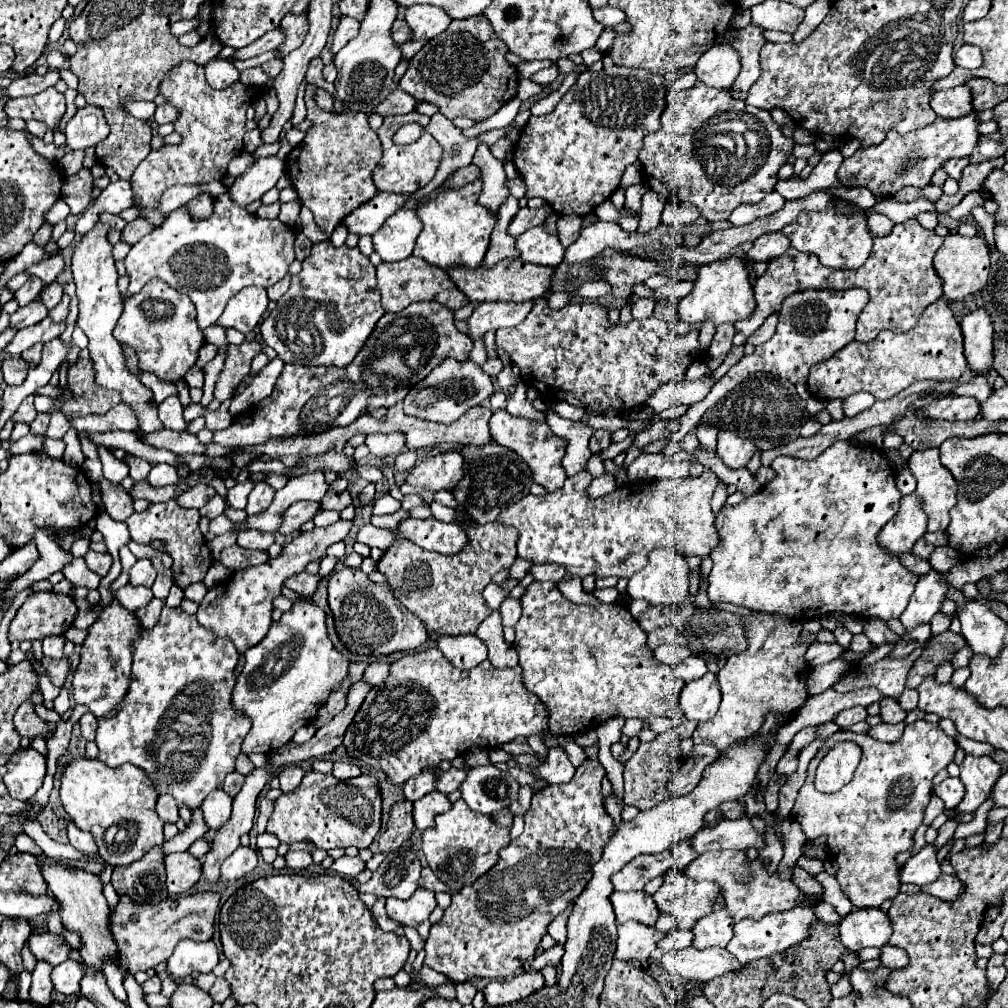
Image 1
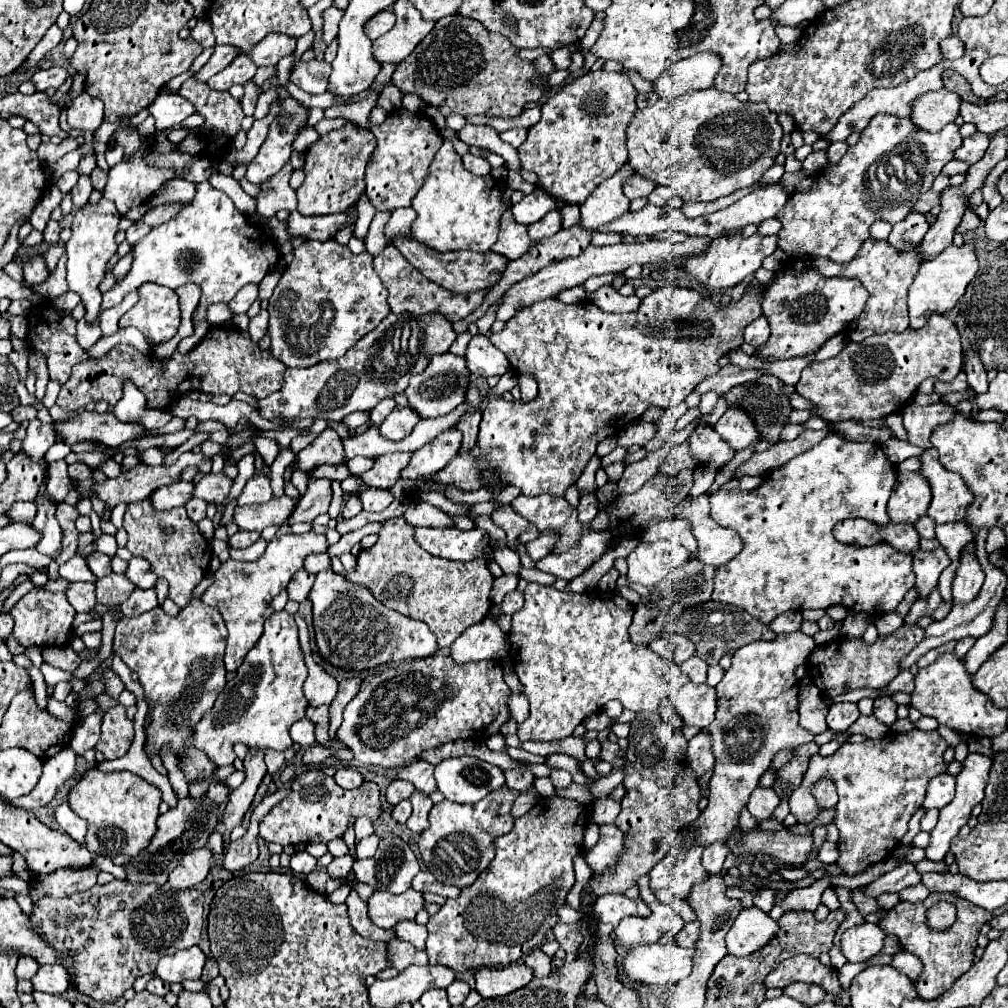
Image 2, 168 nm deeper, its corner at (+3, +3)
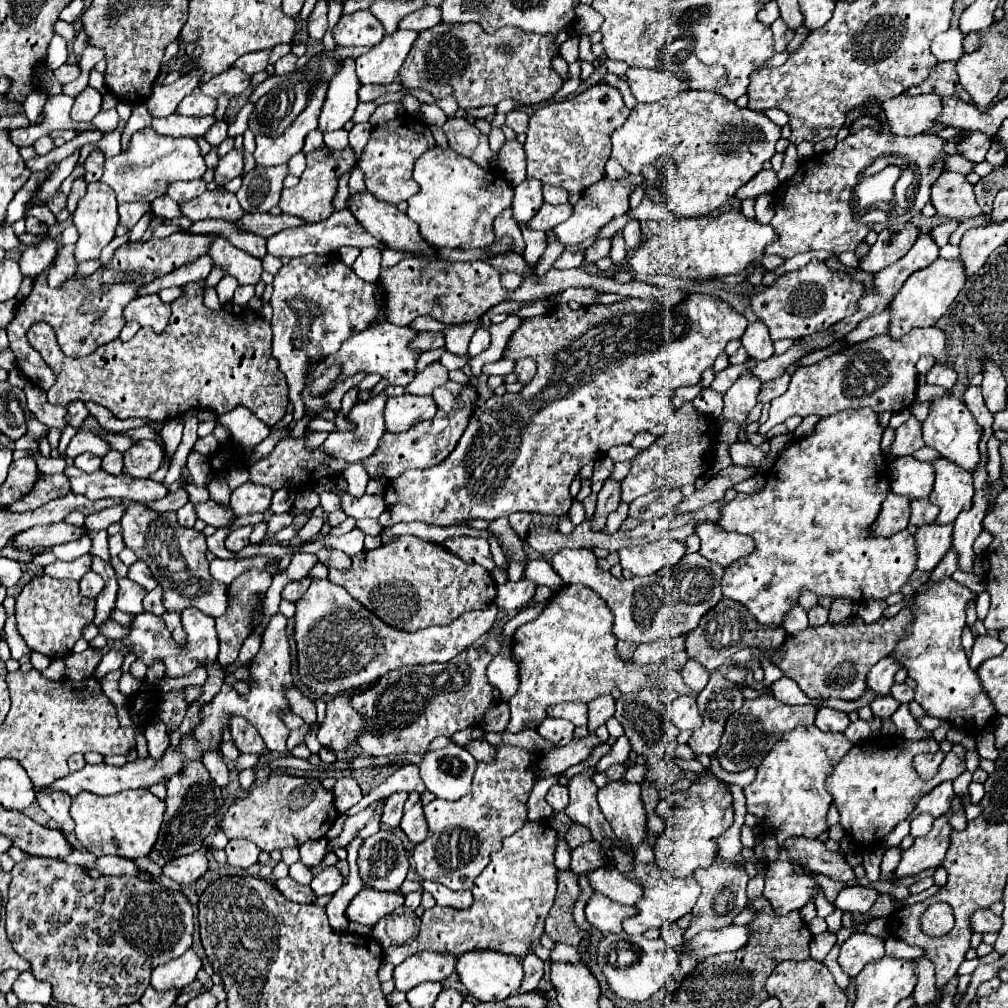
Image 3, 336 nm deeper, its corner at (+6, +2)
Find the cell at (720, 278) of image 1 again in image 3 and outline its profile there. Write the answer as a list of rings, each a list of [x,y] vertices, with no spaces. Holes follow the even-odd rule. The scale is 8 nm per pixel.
[[[726,212],[716,218],[688,218],[688,220],[664,220],[640,222],[644,242],[628,258],[630,268],[636,274],[670,274],[676,277],[708,278],[740,274],[756,258],[764,254],[764,248],[776,240],[770,224],[762,226],[756,220],[748,220],[742,212]]]

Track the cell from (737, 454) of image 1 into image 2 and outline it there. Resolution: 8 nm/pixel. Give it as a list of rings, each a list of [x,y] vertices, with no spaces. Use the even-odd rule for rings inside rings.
[[[737,405],[727,407],[723,417],[717,421],[715,431],[731,445],[733,451],[749,447],[759,437],[753,419],[743,409],[737,409]]]

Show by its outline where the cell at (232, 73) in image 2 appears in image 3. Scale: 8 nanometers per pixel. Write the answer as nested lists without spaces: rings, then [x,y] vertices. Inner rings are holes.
[[[230,68],[214,78],[210,78],[208,82],[200,84],[202,94],[218,98],[220,94],[240,94],[250,86],[250,76],[244,74],[240,68]]]

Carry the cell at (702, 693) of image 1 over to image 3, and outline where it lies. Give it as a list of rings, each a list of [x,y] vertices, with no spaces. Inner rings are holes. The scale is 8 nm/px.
[[[678,696],[670,704],[670,720],[676,724],[680,730],[696,730],[702,726],[702,718],[698,712],[696,696]]]

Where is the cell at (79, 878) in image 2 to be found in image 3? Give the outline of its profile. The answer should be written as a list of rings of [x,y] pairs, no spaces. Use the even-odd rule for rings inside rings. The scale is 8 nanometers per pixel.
[[[102,856],[96,860],[96,870],[100,874],[108,874],[108,876],[122,876],[122,874],[130,874],[136,876],[138,868],[132,860],[126,858],[116,858],[116,856]]]

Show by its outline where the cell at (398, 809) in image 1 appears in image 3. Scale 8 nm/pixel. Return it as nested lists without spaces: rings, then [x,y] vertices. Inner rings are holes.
[[[398,792],[388,796],[386,806],[384,806],[384,814],[382,814],[382,824],[388,828],[396,828],[404,816],[404,802],[408,800],[406,792]]]

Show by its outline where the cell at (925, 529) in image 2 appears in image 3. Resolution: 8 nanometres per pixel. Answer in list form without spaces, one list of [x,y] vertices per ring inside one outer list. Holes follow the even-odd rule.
[[[924,498],[922,502],[912,502],[912,504],[910,504],[910,508],[912,508],[910,524],[914,524],[916,528],[932,524],[932,522],[936,520],[936,516],[938,516],[938,506],[930,504],[926,498]]]

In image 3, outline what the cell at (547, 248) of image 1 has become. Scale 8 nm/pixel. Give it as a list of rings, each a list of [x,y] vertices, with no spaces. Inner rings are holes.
[[[566,202],[566,204],[560,204],[560,206],[552,206],[552,204],[544,204],[538,214],[528,222],[528,228],[530,230],[542,230],[542,232],[548,232],[552,230],[554,226],[566,222],[572,214],[572,206]]]

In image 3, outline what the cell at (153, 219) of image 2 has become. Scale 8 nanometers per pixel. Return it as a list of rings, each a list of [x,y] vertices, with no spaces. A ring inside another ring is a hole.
[[[216,188],[212,192],[206,192],[198,198],[192,198],[180,204],[180,212],[192,222],[204,220],[204,218],[224,218],[230,222],[238,222],[246,214],[238,204],[236,194],[224,188]]]

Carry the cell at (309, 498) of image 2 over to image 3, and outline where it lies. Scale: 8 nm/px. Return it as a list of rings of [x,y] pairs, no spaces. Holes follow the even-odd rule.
[[[284,512],[284,514],[270,514],[268,516],[268,534],[274,534],[286,526],[290,526],[294,520],[292,512]]]

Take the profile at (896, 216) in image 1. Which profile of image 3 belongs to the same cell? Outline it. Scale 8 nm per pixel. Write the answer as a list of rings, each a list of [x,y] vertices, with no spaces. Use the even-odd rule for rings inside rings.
[[[942,172],[940,178],[932,184],[932,206],[944,218],[968,220],[982,214],[974,198],[974,186],[964,180],[962,174]]]

